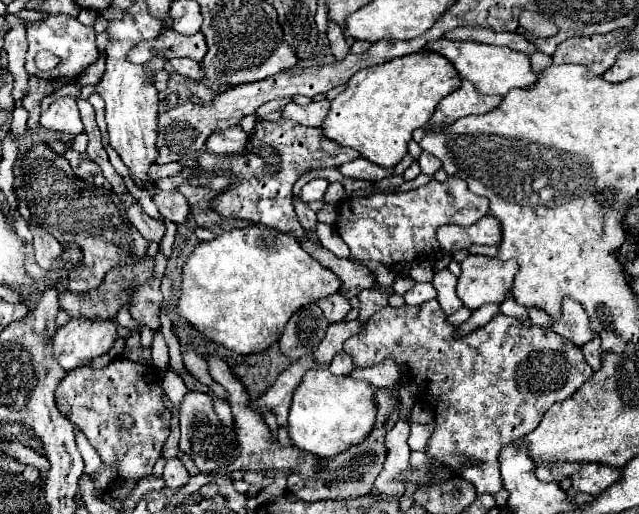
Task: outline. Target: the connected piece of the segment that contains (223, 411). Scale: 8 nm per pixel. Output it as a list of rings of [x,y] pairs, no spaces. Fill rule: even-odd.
[[[211,395],[211,397],[213,397],[213,401],[215,401],[215,411],[217,411],[219,419],[221,419],[225,425],[231,425],[231,423],[233,423],[233,415],[231,415],[229,403],[223,401],[223,399],[217,399],[215,395]]]

